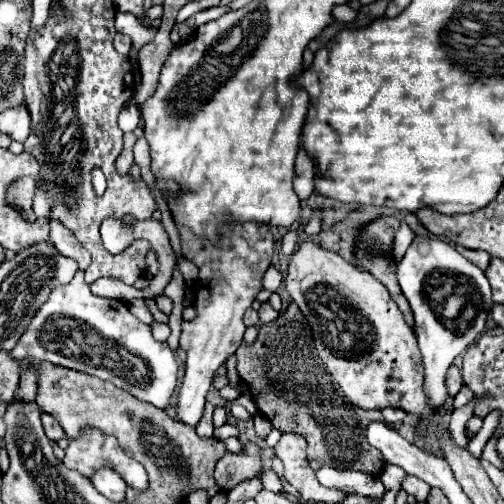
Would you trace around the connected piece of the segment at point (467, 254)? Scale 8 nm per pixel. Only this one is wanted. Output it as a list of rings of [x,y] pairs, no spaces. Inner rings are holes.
[[[456,246],[456,250],[458,250],[466,260],[470,260],[472,264],[476,264],[476,266],[482,268],[482,270],[486,270],[486,266],[488,266],[488,262],[490,262],[490,254],[488,254],[488,252],[484,252],[484,250],[470,250],[470,248],[464,248],[464,246]]]

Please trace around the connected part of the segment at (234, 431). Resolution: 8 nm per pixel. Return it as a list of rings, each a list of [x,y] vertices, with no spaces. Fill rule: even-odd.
[[[226,423],[220,427],[214,429],[214,437],[219,440],[226,440],[230,437],[237,437],[239,436],[239,430],[236,426]]]

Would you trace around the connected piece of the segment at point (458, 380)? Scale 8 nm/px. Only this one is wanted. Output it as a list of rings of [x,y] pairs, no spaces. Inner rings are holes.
[[[452,364],[452,368],[448,370],[448,392],[450,396],[456,396],[456,392],[462,388],[462,376],[460,370]]]

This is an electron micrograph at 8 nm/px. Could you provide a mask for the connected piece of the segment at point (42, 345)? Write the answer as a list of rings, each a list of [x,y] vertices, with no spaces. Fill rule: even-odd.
[[[80,270],[68,286],[52,290],[16,348],[10,350],[10,356],[14,360],[24,360],[28,356],[34,362],[48,360],[64,368],[98,376],[158,408],[170,406],[176,388],[178,364],[170,346],[154,340],[150,326],[134,318],[122,300],[94,296]],[[62,316],[70,320],[58,320]]]

